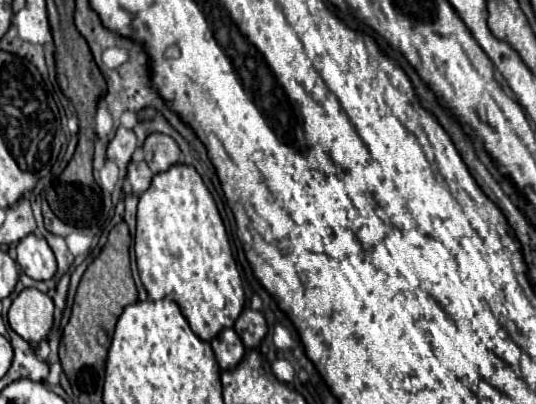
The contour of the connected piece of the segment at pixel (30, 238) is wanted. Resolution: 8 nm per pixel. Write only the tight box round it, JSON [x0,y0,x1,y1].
[16,234,56,280]

